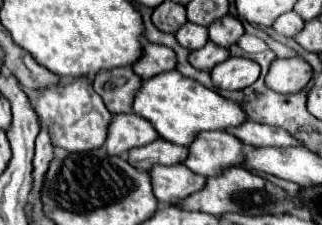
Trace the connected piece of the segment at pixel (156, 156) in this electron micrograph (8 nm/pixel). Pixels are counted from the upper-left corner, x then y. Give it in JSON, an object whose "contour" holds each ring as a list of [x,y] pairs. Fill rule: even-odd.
{"contour":[[[157,138],[145,146],[131,148],[125,154],[125,160],[137,170],[149,170],[153,164],[179,164],[185,160],[185,156],[187,156],[185,146],[177,146],[163,138]]]}

